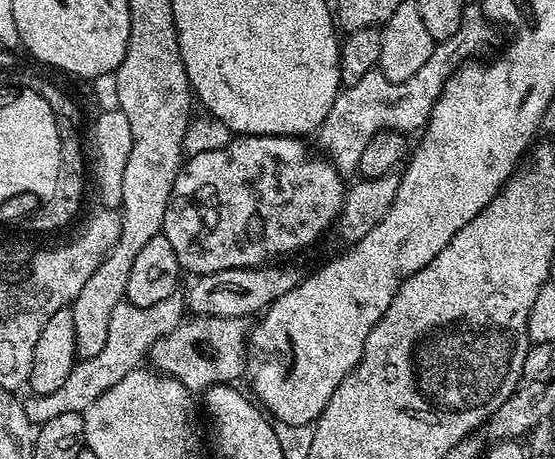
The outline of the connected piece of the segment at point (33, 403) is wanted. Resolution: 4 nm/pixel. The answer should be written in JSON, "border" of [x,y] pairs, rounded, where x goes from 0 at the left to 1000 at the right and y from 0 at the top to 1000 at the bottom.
{"border":[[[321,636],[305,641],[301,649],[288,654],[288,662],[272,667],[240,667],[225,654],[209,662],[195,697],[195,741],[187,741],[187,758],[173,767],[173,776],[135,786],[130,810],[123,810],[123,828],[115,828],[115,837],[108,837],[101,854],[54,858],[43,876],[50,915],[63,930],[72,930],[114,898],[148,902],[162,887],[166,871],[173,871],[189,850],[202,845],[202,837],[223,828],[231,810],[250,804],[281,741],[303,732],[303,723],[310,723],[310,715],[317,715],[330,697],[332,649]]]}

